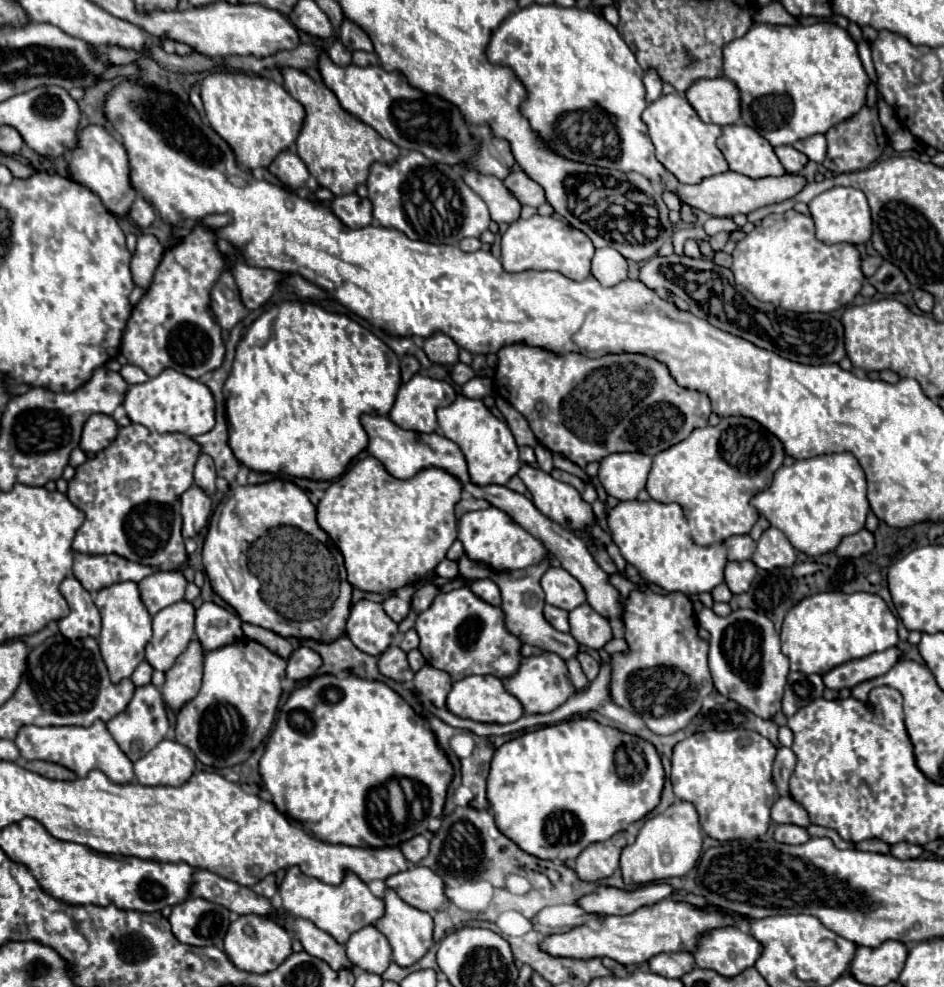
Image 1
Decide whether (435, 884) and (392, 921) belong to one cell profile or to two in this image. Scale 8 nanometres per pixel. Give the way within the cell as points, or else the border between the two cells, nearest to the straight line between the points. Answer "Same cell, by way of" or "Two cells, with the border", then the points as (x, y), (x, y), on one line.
Two cells, with the border (387, 889), (394, 890), (399, 895), (399, 898), (401, 898), (401, 900), (404, 900), (408, 905), (414, 906), (416, 909), (432, 913)

